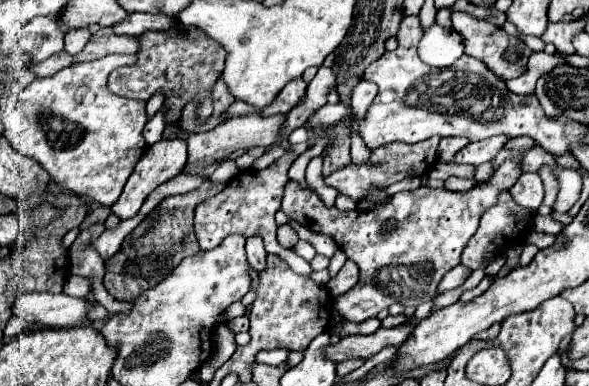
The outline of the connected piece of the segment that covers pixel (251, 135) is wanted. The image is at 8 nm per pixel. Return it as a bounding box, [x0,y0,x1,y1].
[184,114,288,172]

